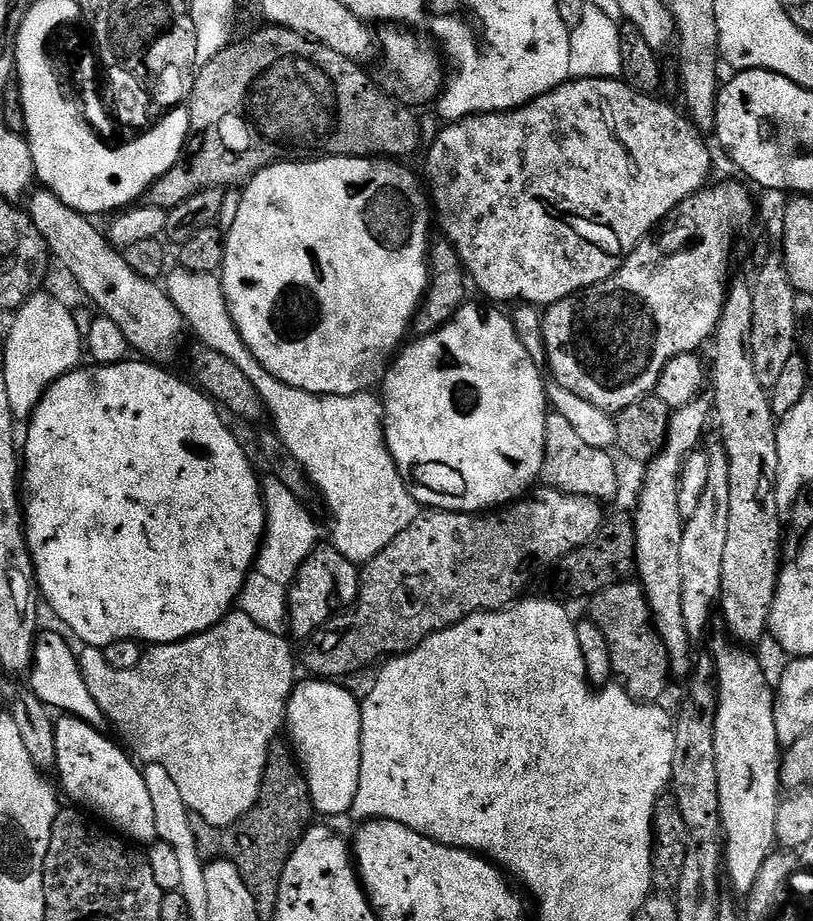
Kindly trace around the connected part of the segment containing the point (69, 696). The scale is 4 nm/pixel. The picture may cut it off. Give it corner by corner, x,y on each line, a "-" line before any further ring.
41,631
37,635
36,647
32,650
31,676
32,693
49,708
60,714
77,716
95,728
100,728
105,723
98,702
94,702
94,698
90,698
90,690
86,690
86,682
76,661
73,645
68,645
58,633

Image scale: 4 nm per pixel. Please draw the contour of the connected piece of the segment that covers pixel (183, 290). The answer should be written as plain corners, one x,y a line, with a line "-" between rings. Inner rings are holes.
177,267
175,271
167,273
166,291
174,306
178,306
185,325
196,335
195,339
199,343
210,350
218,350
222,358
230,358
230,362
234,362
234,366
238,366
238,370
242,370
242,374
250,378
254,390
258,390
258,394
264,399
264,407
270,420
272,416
271,427
280,436
285,450
300,463
311,487
316,492
320,491
320,496
332,515
331,547
357,566
367,564
382,550
386,550
386,546
390,546
390,542
394,542
394,538
398,538
398,534
402,534
402,530
406,530
410,522
414,522
418,511
416,500
410,494
384,437
383,403
377,397
375,400
368,392
359,392
353,396
315,396
306,390
286,386
286,382
274,378
274,374
270,374
266,366
262,366
262,362
254,358
246,342
242,342
242,334
238,334
236,323
230,314
219,275
211,272
188,272
181,267

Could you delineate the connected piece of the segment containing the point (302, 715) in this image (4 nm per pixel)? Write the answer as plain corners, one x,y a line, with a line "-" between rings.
328,678
301,679
292,689
292,696
288,700
288,714
286,717
286,732
292,735
291,747
294,749
295,759
298,761
304,777
308,780
308,793
312,799
313,809
324,816
345,816
352,811
354,794
358,788
358,774
360,773
360,738
361,738
361,701
356,700
352,692
343,688
343,683
333,682

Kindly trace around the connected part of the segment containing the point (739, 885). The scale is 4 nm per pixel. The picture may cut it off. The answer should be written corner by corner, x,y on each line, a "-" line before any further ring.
721,634
712,644
710,655
716,666
716,721
714,722
714,758
718,766
718,798
720,799
720,817
724,827
723,871
726,880
732,883
740,898
747,897
748,891
758,879
758,870
762,862
777,847
776,823
778,806
782,799
780,782
780,761
782,745
778,738
778,729
774,727
774,702
776,694
773,681
768,681
755,651
730,642
727,635

